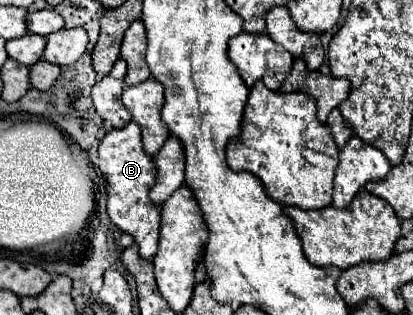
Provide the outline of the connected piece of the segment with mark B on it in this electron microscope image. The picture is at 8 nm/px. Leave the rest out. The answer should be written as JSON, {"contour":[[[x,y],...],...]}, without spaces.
{"contour":[[[130,120],[124,128],[110,130],[100,146],[100,170],[108,182],[108,216],[110,220],[124,232],[132,234],[136,244],[140,246],[142,258],[152,258],[158,250],[158,236],[160,236],[160,206],[150,200],[150,188],[156,184],[156,166],[152,156],[148,156],[142,148],[140,126]]]}

